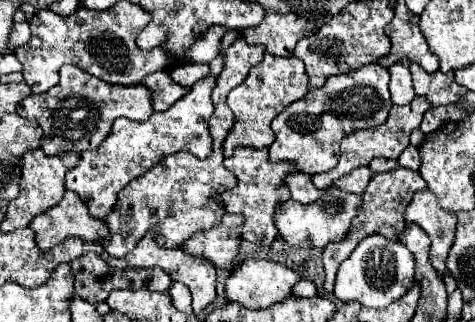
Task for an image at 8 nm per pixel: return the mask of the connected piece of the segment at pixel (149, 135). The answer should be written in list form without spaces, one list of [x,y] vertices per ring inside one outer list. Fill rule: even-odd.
[[[228,30],[222,40],[222,54],[210,62],[210,74],[204,80],[198,80],[192,90],[178,100],[174,106],[170,106],[164,112],[154,112],[150,120],[146,122],[132,122],[130,118],[116,118],[112,124],[112,132],[106,136],[106,140],[90,152],[82,152],[80,164],[66,172],[66,190],[76,192],[82,202],[88,208],[88,214],[92,218],[104,220],[114,204],[118,192],[134,178],[142,176],[150,168],[154,168],[158,162],[162,162],[166,156],[176,152],[190,152],[198,158],[210,156],[212,152],[212,136],[208,130],[208,120],[214,114],[214,104],[210,100],[210,92],[214,88],[216,76],[222,72],[222,58],[224,50],[236,40],[238,32]]]

